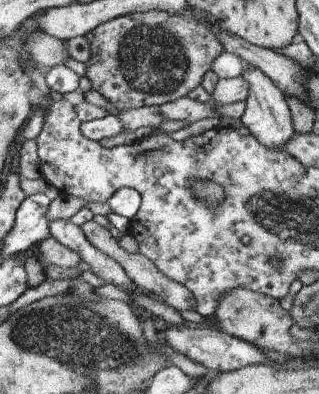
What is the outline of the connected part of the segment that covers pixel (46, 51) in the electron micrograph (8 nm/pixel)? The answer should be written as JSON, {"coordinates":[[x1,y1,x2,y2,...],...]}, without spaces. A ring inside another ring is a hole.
{"coordinates":[[33,31,25,39,25,49,31,55,31,60,44,70,61,65,65,63,65,59,69,58,62,39,51,37,40,31]]}

